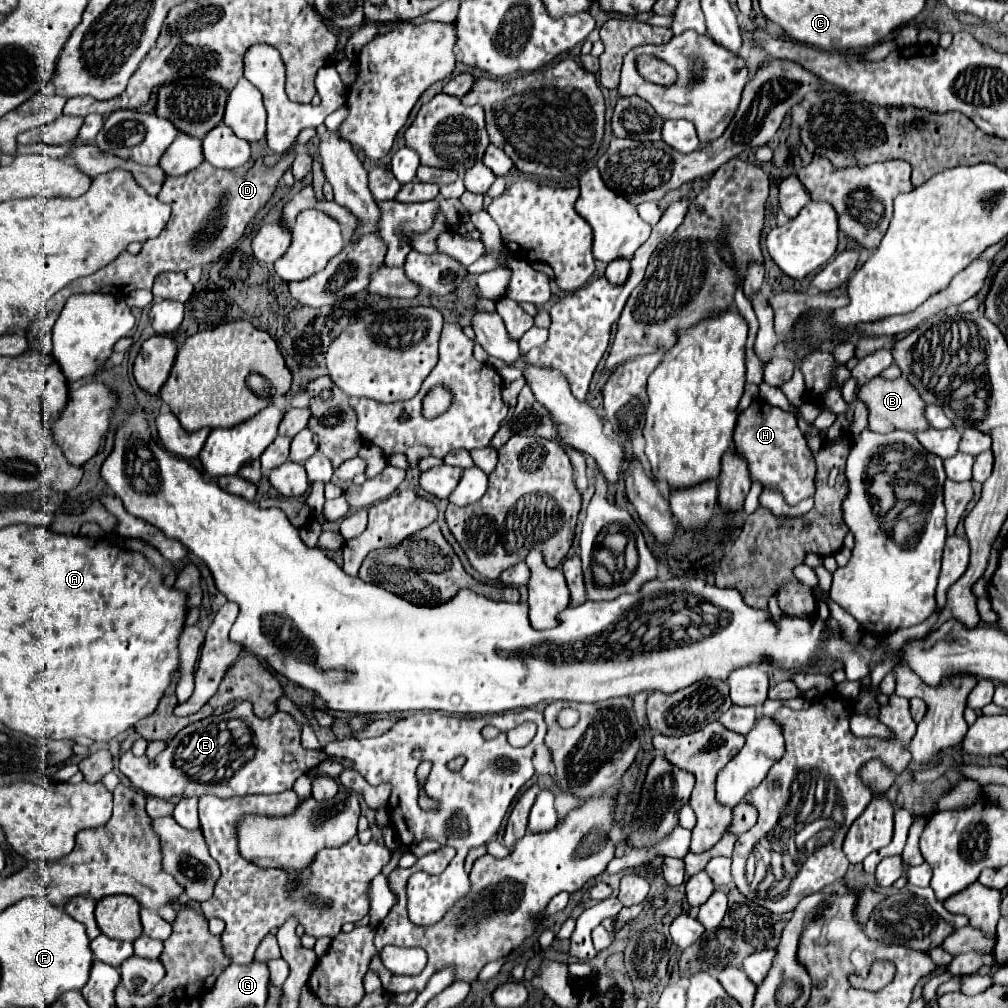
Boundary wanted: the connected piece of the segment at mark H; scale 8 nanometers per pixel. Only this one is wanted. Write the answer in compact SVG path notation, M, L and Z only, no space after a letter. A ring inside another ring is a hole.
M756 398L738 418L734 430L734 446L736 452L748 460L752 480L762 482L764 488L778 488L788 504L798 504L800 500L814 496L816 464L792 412L784 412Z

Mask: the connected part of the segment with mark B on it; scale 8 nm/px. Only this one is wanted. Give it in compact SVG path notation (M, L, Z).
M876 376L860 388L858 398L868 404L868 410L870 410L868 420L870 420L870 430L872 432L888 434L888 432L894 432L894 430L908 430L908 432L916 434L916 432L922 432L922 430L930 428L930 424L924 416L926 402L920 398L916 388L912 388L912 384L908 384L908 380L904 380L904 378L886 380L882 376Z

